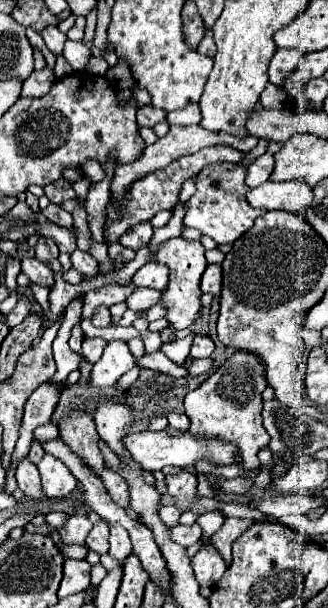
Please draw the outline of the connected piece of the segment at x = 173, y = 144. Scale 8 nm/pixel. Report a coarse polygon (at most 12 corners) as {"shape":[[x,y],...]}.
{"shape":[[170,126],[146,152],[114,170],[110,206],[130,182],[206,146],[250,152],[258,138],[216,134],[202,126]]}

